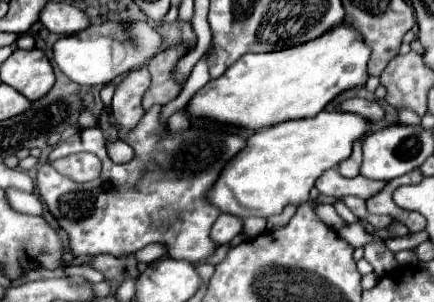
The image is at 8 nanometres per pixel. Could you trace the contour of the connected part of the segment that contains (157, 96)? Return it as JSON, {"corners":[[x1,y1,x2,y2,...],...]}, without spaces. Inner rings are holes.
{"corners":[[178,43,174,47,168,47,166,51,162,51,160,55,156,55,150,63,148,63,148,71,152,75,152,83,148,87,148,91,144,93,142,105,144,109,150,109,152,105,166,105,168,101,172,101,174,97,180,95,180,91,184,89,184,83,176,81,174,77,174,67,176,63,188,53,186,51,186,43]]}

